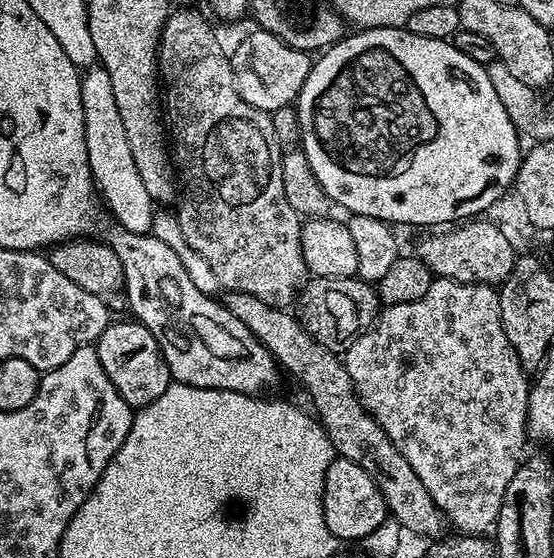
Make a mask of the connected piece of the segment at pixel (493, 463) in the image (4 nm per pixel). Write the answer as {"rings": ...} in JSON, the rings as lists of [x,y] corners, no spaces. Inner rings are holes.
{"rings":[[[436,278],[430,284],[430,292],[426,292],[422,300],[414,300],[410,304],[384,306],[376,323],[361,338],[354,340],[354,344],[350,344],[348,350],[343,351],[342,361],[346,372],[350,372],[352,386],[356,389],[364,409],[386,432],[386,436],[396,445],[398,452],[406,456],[410,468],[418,472],[418,480],[426,484],[426,492],[430,492],[434,504],[444,513],[445,519],[451,525],[453,522],[459,533],[487,535],[495,527],[498,512],[502,508],[502,500],[506,496],[506,488],[510,488],[510,480],[514,480],[516,470],[525,457],[524,441],[529,441],[530,438],[528,433],[530,378],[524,365],[518,360],[518,352],[514,352],[510,340],[506,340],[500,311],[499,289],[489,286],[486,282],[456,282],[452,278]]]}

